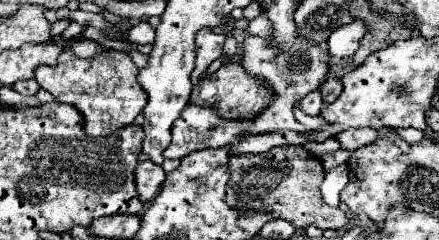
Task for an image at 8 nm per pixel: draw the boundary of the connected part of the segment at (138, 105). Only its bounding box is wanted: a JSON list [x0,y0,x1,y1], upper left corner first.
[35,48,147,136]

